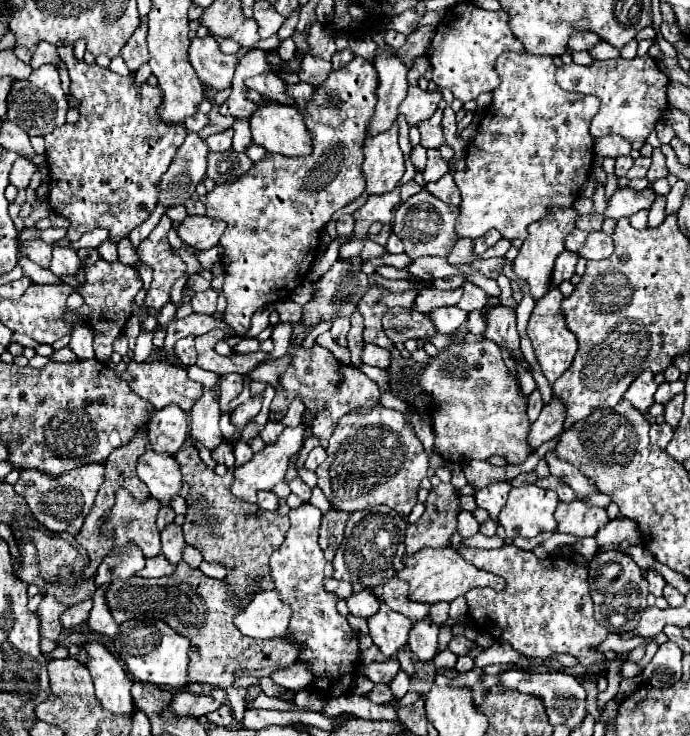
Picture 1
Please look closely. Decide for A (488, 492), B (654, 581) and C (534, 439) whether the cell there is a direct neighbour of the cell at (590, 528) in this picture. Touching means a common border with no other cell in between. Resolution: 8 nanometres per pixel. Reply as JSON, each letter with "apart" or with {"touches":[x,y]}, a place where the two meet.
{"A":"apart","B":"apart","C":"apart"}

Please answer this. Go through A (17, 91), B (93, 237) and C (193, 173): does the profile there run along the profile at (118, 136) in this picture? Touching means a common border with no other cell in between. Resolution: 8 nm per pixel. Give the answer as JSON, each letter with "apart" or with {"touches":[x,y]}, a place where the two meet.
{"A":{"touches":[54,129]},"B":{"touches":[91,231]},"C":{"touches":[168,166]}}

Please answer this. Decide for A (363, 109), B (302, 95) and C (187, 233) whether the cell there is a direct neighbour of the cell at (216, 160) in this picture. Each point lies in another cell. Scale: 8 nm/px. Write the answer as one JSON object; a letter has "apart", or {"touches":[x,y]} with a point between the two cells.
{"A":{"touches":[237,177]},"B":"apart","C":"apart"}

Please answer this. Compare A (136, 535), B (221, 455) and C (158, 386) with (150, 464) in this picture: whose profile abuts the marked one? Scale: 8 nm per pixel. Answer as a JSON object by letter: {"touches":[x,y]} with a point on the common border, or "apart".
{"A":{"touches":[156,499]},"B":"apart","C":"apart"}

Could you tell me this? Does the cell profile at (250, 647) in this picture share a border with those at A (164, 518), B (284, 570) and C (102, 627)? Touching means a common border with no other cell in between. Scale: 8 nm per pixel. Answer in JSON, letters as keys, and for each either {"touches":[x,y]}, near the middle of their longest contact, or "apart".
{"A":"apart","B":{"touches":[296,643]},"C":{"touches":[108,605]}}

